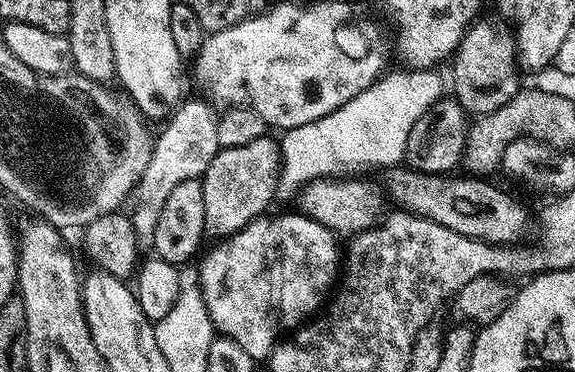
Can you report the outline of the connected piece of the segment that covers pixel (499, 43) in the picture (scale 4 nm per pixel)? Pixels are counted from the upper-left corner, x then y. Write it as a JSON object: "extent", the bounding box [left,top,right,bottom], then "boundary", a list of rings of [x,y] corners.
{"extent":[451,22,521,117],"boundary":[[[476,22],[467,28],[463,40],[453,52],[455,68],[451,75],[455,78],[453,98],[467,112],[468,116],[478,117],[501,109],[521,89],[519,75],[521,68],[517,62],[515,40],[510,30],[502,31],[491,23]]]}

